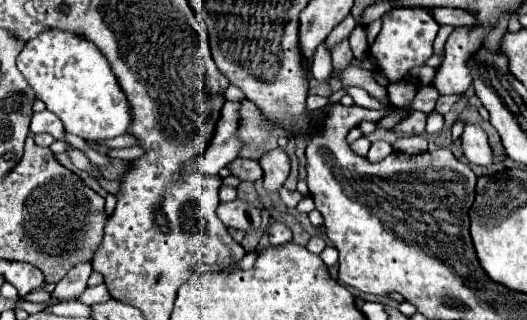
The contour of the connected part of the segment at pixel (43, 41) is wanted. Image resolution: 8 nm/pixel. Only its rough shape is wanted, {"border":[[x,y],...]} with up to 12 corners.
{"border":[[67,30],[17,56],[67,132],[129,132],[129,100],[107,58]]}

